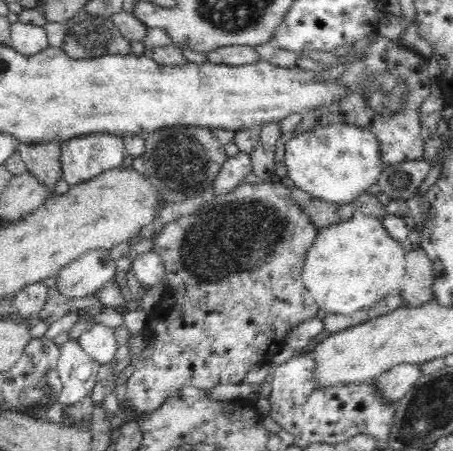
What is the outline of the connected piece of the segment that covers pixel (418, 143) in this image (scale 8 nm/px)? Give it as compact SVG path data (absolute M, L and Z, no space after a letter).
M379 34L376 39L365 48L363 58L344 66L344 72L338 78L338 82L346 93L339 99L312 110L313 112L304 112L303 119L295 130L282 134L276 146L276 179L286 179L286 142L301 133L331 123L353 123L375 133L382 143L382 157L386 165L423 159L426 138L421 135L420 108L423 100L431 94L428 62L396 39Z

